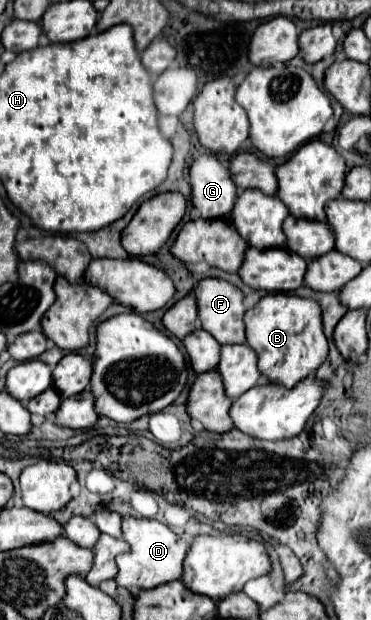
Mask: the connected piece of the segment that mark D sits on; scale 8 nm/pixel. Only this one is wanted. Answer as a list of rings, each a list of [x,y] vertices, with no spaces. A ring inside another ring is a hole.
[[[124,517],[122,539],[130,545],[130,551],[116,557],[118,573],[114,581],[120,587],[126,587],[130,593],[136,593],[140,591],[140,587],[156,587],[160,583],[170,583],[170,581],[180,579],[182,561],[188,551],[188,543],[182,541],[176,533],[172,533],[164,523],[154,521],[154,519]]]

